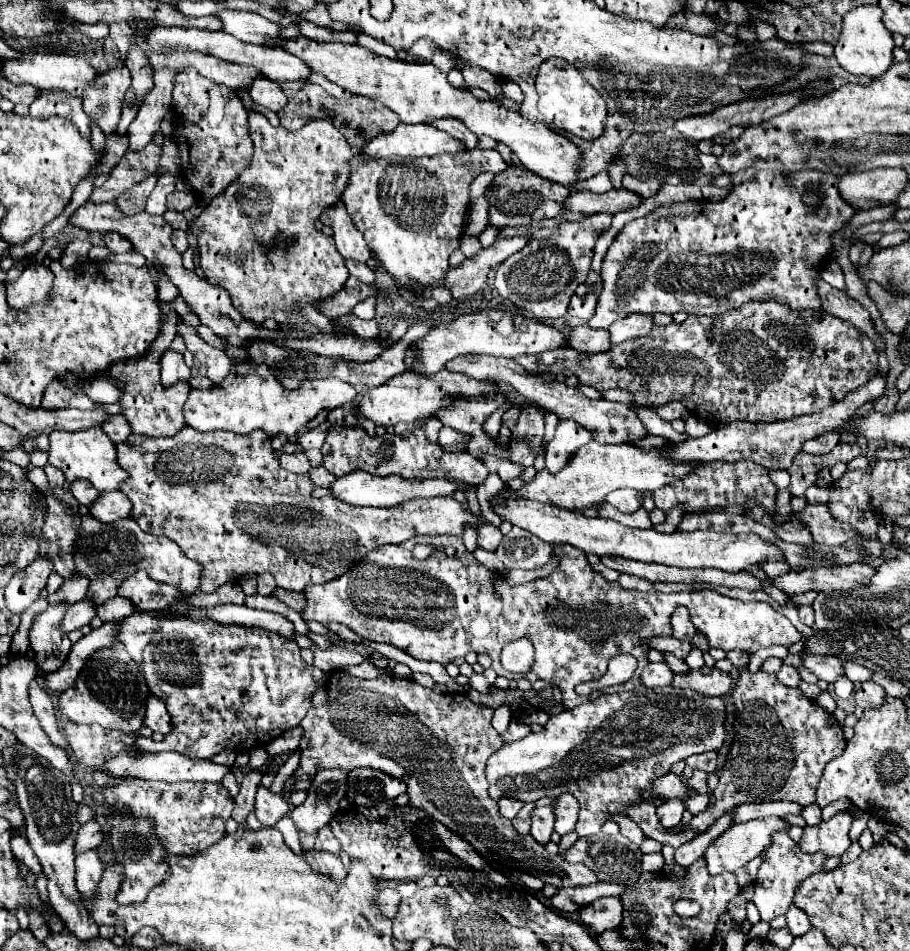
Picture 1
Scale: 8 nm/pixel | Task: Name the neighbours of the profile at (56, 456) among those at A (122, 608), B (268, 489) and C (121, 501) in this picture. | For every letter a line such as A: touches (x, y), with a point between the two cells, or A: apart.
A: apart
B: touches (121, 467)
C: touches (111, 490)

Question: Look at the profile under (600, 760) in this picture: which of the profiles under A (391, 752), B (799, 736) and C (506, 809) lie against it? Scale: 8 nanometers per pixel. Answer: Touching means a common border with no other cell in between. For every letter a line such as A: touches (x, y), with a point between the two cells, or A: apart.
A: touches (486, 775)
B: touches (639, 805)
C: touches (512, 798)

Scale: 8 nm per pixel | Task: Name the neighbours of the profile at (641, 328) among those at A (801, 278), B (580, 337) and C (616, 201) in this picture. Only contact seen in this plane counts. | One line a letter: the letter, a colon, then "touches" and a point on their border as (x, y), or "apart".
A: touches (627, 314)
B: touches (609, 336)
C: apart

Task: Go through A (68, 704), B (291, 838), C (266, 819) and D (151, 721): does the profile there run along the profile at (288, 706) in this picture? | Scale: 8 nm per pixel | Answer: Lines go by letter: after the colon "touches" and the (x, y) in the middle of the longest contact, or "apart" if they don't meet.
A: touches (144, 679)
B: apart
C: apart
D: touches (166, 710)

